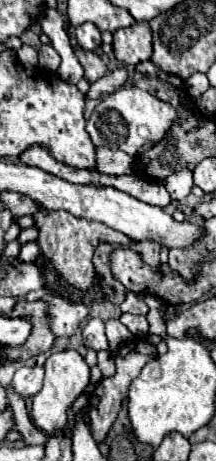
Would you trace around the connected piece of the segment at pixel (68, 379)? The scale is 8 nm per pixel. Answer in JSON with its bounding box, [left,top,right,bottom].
[33,349,91,433]

